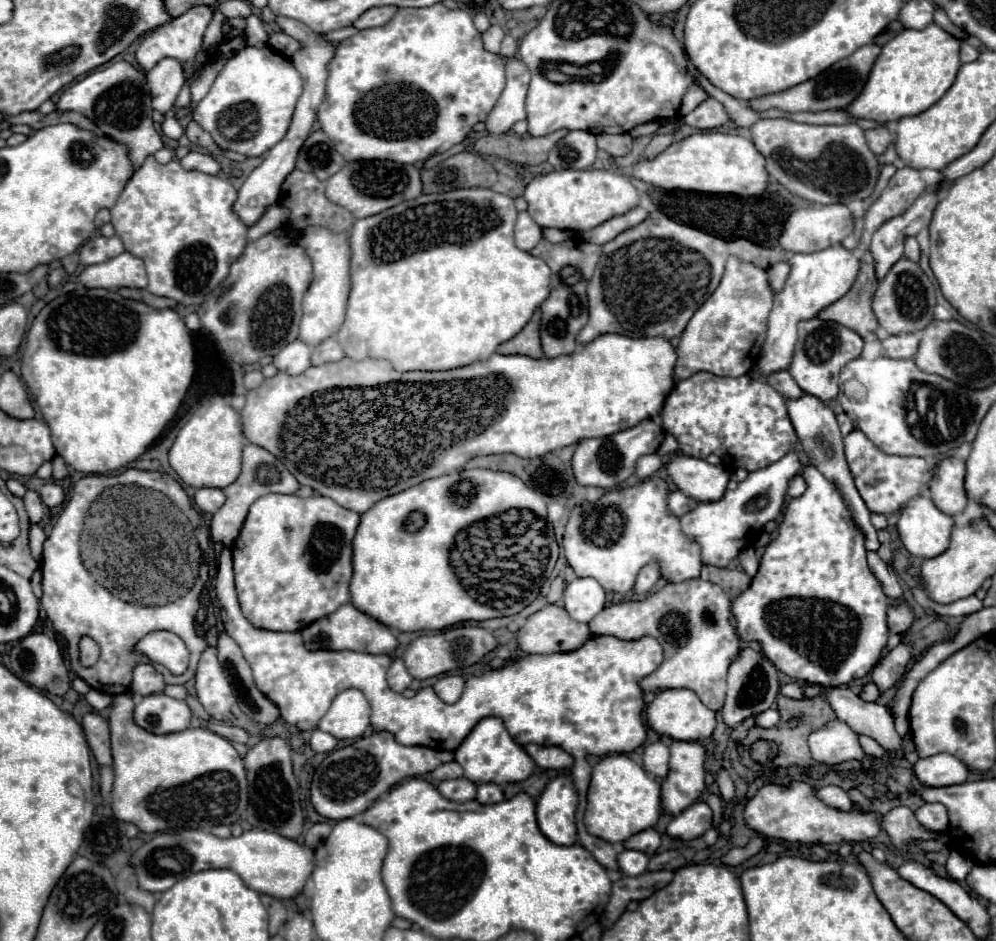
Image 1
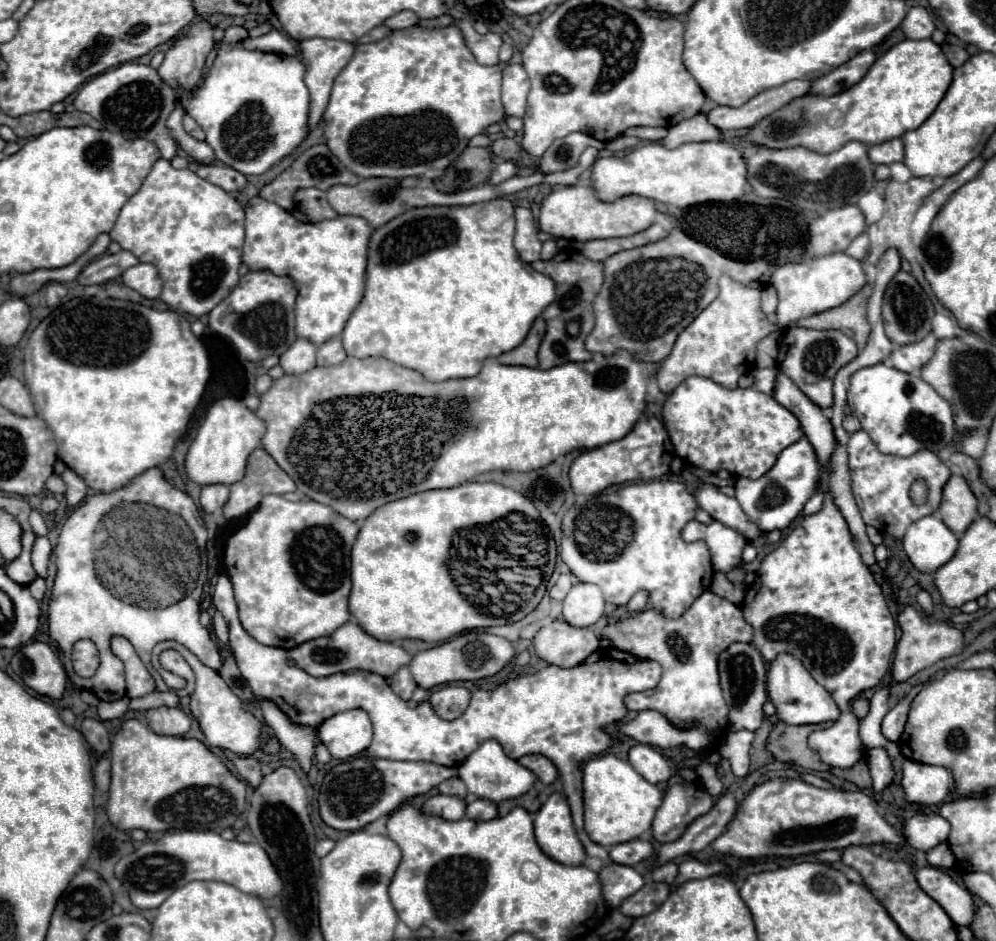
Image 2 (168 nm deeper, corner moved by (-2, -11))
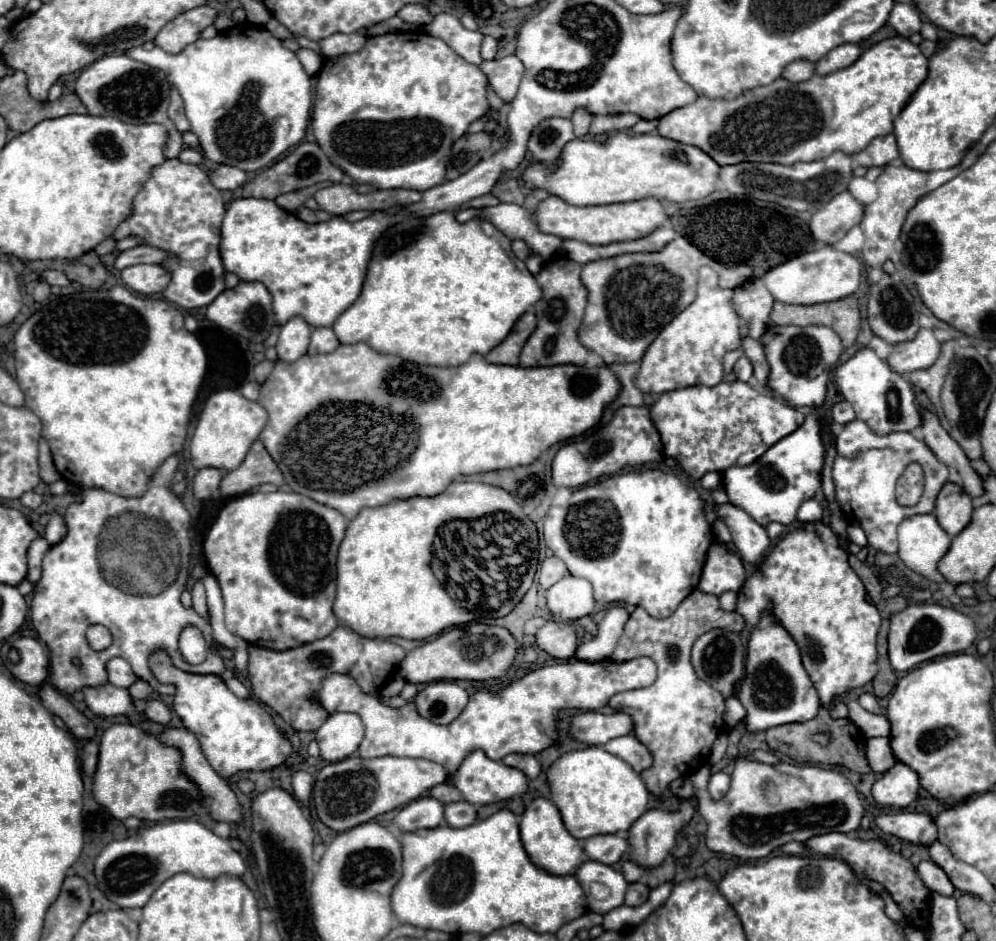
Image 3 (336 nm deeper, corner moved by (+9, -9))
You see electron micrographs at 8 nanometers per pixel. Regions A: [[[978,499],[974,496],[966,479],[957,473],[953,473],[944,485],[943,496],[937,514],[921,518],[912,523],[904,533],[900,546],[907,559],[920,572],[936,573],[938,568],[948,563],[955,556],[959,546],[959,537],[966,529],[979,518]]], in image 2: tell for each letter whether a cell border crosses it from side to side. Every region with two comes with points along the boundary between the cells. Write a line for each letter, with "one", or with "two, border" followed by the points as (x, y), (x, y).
A: two, border (937, 514), (947, 525), (959, 536)

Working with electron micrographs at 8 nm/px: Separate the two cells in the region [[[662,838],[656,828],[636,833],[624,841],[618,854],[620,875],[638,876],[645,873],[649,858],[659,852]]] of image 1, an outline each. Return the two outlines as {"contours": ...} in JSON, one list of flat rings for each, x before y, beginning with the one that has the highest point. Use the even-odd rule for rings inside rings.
{"contours":[[[650,828,641,833,636,833,628,841,624,841,621,847,642,851,648,858,651,858,656,852,659,852,661,841,662,838,659,831,656,831,656,828]],[[622,848,618,854,620,875,638,876,645,873,649,862,648,856,635,849]]]}

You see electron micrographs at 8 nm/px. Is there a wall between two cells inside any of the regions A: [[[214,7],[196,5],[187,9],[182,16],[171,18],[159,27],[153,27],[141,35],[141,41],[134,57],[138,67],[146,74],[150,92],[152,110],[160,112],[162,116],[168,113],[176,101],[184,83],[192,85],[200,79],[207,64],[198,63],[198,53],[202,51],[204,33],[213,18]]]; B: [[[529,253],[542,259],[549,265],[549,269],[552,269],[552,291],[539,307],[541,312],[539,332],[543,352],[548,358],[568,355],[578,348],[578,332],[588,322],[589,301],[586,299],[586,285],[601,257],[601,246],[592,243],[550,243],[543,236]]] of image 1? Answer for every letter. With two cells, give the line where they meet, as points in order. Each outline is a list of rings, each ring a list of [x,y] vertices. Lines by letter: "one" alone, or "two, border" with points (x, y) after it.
A: two, border (145, 73), (162, 58), (170, 57), (180, 64), (185, 82)
B: one

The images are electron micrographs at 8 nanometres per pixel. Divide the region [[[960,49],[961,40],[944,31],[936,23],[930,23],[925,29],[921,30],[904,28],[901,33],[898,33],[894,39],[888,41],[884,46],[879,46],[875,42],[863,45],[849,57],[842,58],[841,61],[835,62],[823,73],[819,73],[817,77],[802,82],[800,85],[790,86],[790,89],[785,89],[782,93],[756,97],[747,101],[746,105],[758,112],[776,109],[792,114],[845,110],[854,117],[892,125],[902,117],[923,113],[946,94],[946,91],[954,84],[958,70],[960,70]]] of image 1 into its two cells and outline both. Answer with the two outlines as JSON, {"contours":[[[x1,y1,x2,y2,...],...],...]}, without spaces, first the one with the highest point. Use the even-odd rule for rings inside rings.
{"contours":[[[936,23,925,29,906,29,881,46,881,53,872,66,860,96,845,112,854,117,878,123,895,124,902,119,923,113,946,94,960,70,961,40,953,37]],[[873,42,868,45,863,45,855,50,849,57,842,58,841,61,835,62,823,73,819,73,817,77,802,82,800,85,790,86,790,89,785,89,782,93,773,93,756,97,751,101,747,101,746,105,754,111,763,112,769,109,776,109,785,113,803,113,803,112,824,112,824,111,842,111,850,107,852,102,864,89,872,66,881,53,881,46]]]}

